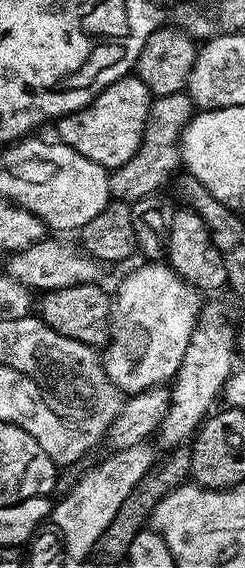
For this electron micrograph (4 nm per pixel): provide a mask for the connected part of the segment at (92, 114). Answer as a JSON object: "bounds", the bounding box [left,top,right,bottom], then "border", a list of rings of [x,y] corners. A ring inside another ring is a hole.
{"bounds":[55,78,153,172],"border":[[[119,78],[89,106],[59,119],[55,123],[55,137],[74,151],[80,152],[82,156],[86,156],[87,160],[104,166],[109,172],[114,171],[126,164],[126,160],[130,160],[134,152],[138,152],[150,116],[153,97],[150,88],[146,88],[140,78]]]}

